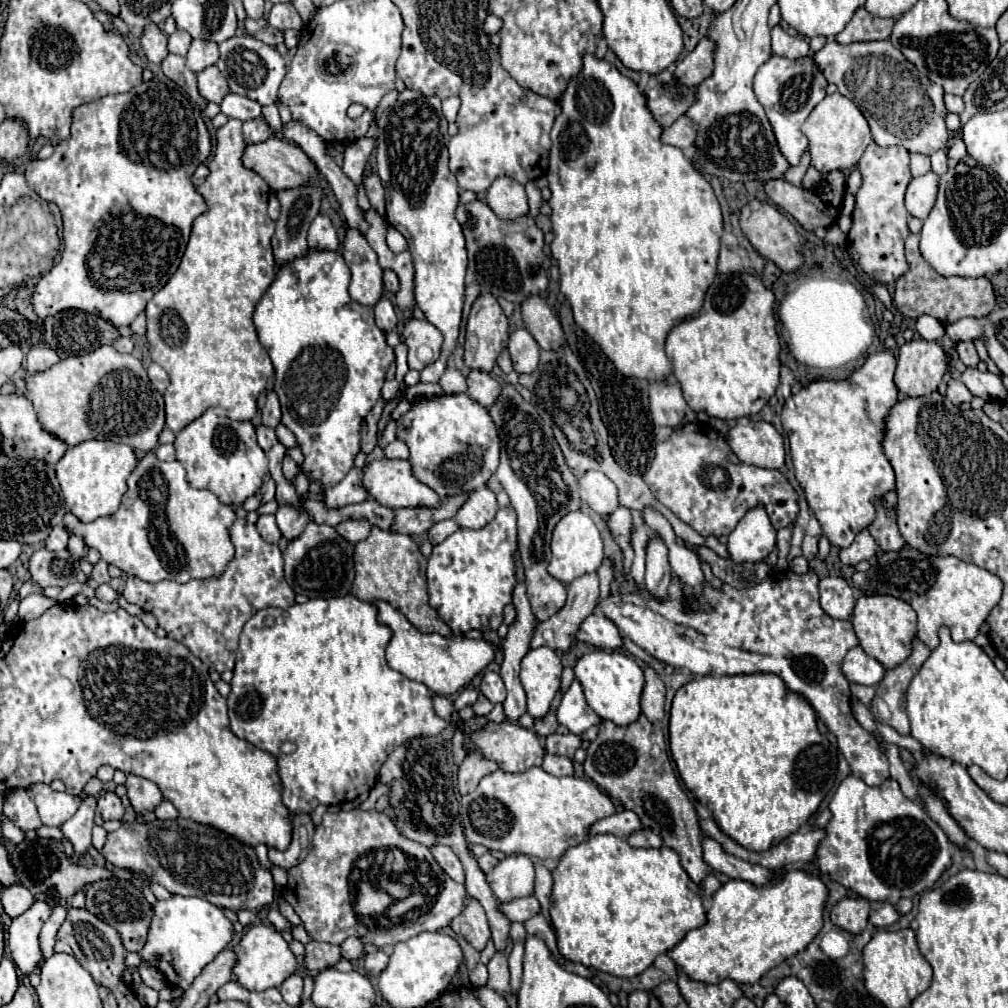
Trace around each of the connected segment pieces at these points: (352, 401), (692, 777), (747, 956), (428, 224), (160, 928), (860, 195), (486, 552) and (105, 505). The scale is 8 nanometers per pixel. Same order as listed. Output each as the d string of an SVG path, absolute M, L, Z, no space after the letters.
M309 251L305 257L301 259L295 259L287 265L283 265L279 271L277 271L277 277L275 281L271 283L271 287L267 289L267 293L263 295L263 299L259 301L257 309L255 309L255 315L253 315L253 321L255 321L255 327L257 327L257 335L259 335L259 341L261 345L267 349L271 361L273 361L273 367L275 367L275 379L273 379L273 389L275 393L279 393L279 401L281 401L281 411L283 411L283 419L281 423L293 431L293 435L297 437L297 443L303 451L303 463L301 463L301 471L309 475L309 481L317 481L323 485L323 489L327 487L333 487L337 485L347 473L349 469L353 467L353 461L355 461L355 455L361 451L361 423L365 419L365 415L373 409L373 405L377 403L379 395L381 395L381 387L383 387L383 381L385 381L385 373L389 369L389 365L395 361L395 353L393 349L387 345L385 341L385 333L375 325L375 319L373 319L373 307L365 307L365 305L359 305L355 303L349 293L347 293L347 287L349 287L349 281L351 281L351 271L347 267L347 263L343 261L343 257L335 251Z
M771 673L705 675L683 685L671 707L669 747L685 787L711 811L725 835L751 851L767 851L795 833L817 811L837 773L837 749L817 731L813 707Z
M795 869L787 871L779 881L769 887L755 887L747 881L731 879L721 885L721 889L713 895L713 905L707 911L707 923L699 929L689 931L667 955L673 959L675 967L683 971L691 981L703 983L719 983L723 979L731 979L735 983L753 985L761 979L769 969L783 963L787 957L803 951L817 931L823 925L823 905L827 901L827 887L821 879Z
M405 89L399 93L397 101L379 115L379 129L377 129L377 167L375 173L385 187L385 217L391 227L401 231L407 237L409 253L413 257L413 283L415 283L415 305L425 313L427 321L435 325L443 333L443 347L440 358L425 367L420 372L423 383L439 383L449 357L457 345L459 325L461 325L461 311L463 311L463 295L465 295L465 269L467 269L467 251L465 239L461 233L461 225L455 219L455 209L459 203L457 193L457 179L449 171L449 133L447 121L441 115L441 99L425 97L419 91Z
M171 895L171 899L153 903L153 919L147 933L147 943L139 955L145 965L157 967L165 981L185 991L203 971L203 967L225 949L231 937L233 925L217 905L209 903L207 899Z
M871 143L865 155L859 159L857 167L863 175L863 185L855 195L857 203L853 211L853 227L847 235L847 251L869 277L887 285L897 281L909 269L903 249L905 237L909 237L907 209L903 205L905 189L911 181L909 151L897 145L879 147L877 143Z
M511 507L499 509L495 519L479 531L459 527L449 539L433 547L425 573L429 605L453 629L453 635L463 635L461 631L469 629L497 631L503 623L503 607L511 603L511 591L515 587L515 549L517 515Z
M83 441L77 447L69 447L67 453L61 457L61 461L57 463L55 471L57 471L57 479L63 491L63 499L65 505L69 507L69 511L73 515L77 515L81 521L95 521L97 517L105 517L105 515L113 515L121 503L121 497L127 491L127 477L131 475L131 471L137 465L137 457L133 453L133 449L129 445L123 443L113 443L113 441Z

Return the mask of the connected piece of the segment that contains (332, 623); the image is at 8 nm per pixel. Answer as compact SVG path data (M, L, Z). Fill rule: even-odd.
M351 595L331 597L331 599L311 599L307 603L295 603L287 609L267 607L267 609L257 611L245 623L245 627L241 631L241 641L239 641L237 663L235 663L235 671L233 671L235 675L231 681L231 693L227 697L229 723L231 723L231 731L237 737L241 737L241 739L253 743L255 747L269 751L277 757L279 775L283 779L283 805L291 813L311 813L317 805L339 805L339 803L357 799L361 793L369 793L377 781L377 773L379 773L381 765L385 763L387 755L395 747L403 745L407 739L417 737L417 735L439 735L445 727L449 726L447 721L437 717L437 713L433 709L433 701L431 701L431 691L423 683L411 681L387 665L385 647L387 647L389 639L391 639L391 629L377 621L377 609L371 603L359 601L357 597L351 597ZM285 741L293 741L297 745L297 749L289 755L283 755L279 751L281 743L285 743Z

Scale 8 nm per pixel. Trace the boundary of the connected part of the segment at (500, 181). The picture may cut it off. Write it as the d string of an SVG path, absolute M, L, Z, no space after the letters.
M497 177L487 189L487 205L501 219L515 219L529 213L527 195L523 185L509 177Z

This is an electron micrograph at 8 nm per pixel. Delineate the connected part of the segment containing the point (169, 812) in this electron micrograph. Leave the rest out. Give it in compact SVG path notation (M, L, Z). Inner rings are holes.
M165 799L165 801L155 809L155 815L157 815L159 819L177 819L177 817L179 817L179 811L173 807L171 801Z

